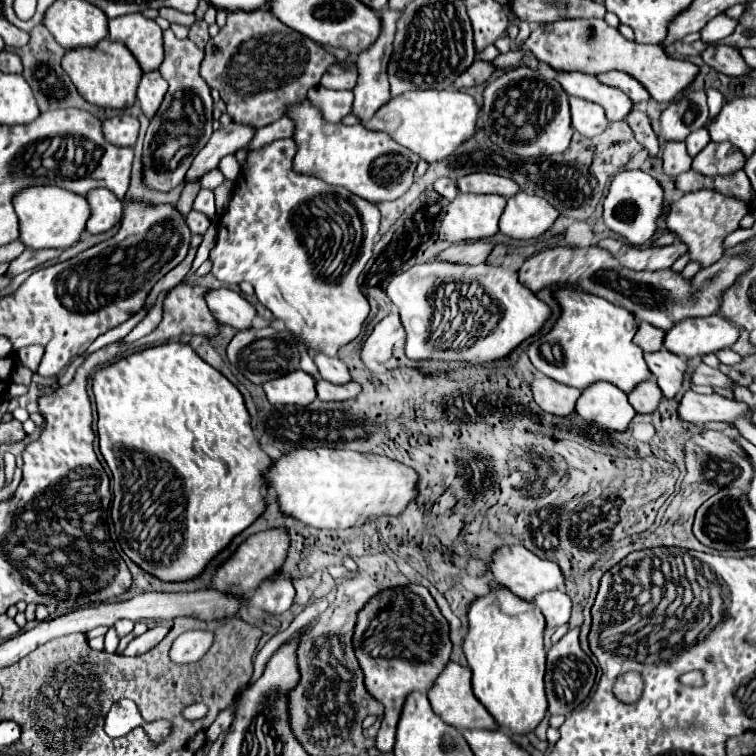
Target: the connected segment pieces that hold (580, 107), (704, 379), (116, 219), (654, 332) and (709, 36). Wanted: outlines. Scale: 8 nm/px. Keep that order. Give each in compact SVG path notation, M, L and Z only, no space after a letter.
M570 98L570 110L572 110L572 126L582 136L596 136L608 128L608 118L604 114L604 108L582 100L582 98Z
M700 364L696 368L696 372L692 374L692 384L704 384L704 386L712 386L712 388L734 390L734 380L730 376L722 374L720 370L714 370L706 364Z
M106 188L90 190L86 200L92 208L92 216L86 224L86 230L90 234L100 234L100 232L106 232L106 230L114 228L116 224L120 224L124 206L110 190L106 190Z
M640 322L638 324L638 332L634 336L634 342L644 350L644 352L656 352L664 346L664 336L666 332L652 326L652 324L646 324L646 322Z
M718 14L716 18L712 18L702 30L700 30L700 36L706 44L714 44L718 40L722 40L724 36L732 34L736 28L736 20L724 16L724 14Z

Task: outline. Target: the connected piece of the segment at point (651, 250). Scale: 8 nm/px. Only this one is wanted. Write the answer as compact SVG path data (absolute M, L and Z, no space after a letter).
M604 238L598 242L600 248L608 250L624 268L630 270L662 270L670 268L674 260L684 254L688 248L682 242L674 242L670 246L648 246L636 248L616 238Z

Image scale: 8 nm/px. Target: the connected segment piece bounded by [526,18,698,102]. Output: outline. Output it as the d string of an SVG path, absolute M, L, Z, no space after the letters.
M564 20L552 26L534 26L530 38L526 40L528 50L540 60L550 64L554 70L582 70L590 74L604 74L610 70L622 70L632 74L650 96L658 102L672 102L680 92L684 92L698 74L698 66L688 60L672 58L662 46L638 44L626 40L618 28L610 28L604 20Z

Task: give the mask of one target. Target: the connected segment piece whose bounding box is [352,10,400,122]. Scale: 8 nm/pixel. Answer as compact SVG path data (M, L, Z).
M382 10L380 18L382 18L382 34L378 36L378 40L368 50L364 50L358 56L358 84L354 88L352 114L356 118L360 118L360 122L368 122L378 112L378 108L390 100L390 88L388 88L388 78L386 78L386 64L388 64L388 58L392 54L392 40L394 40L396 22L400 18L400 12L396 12L396 10Z

